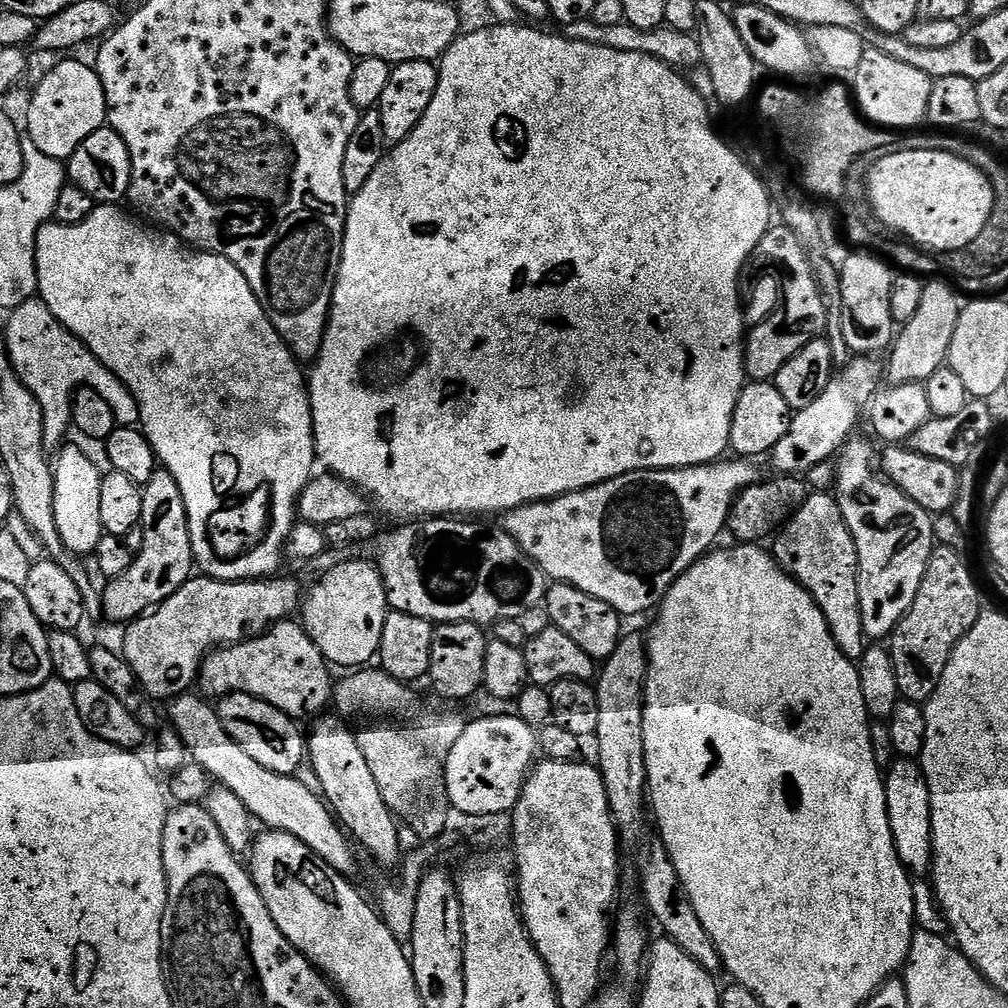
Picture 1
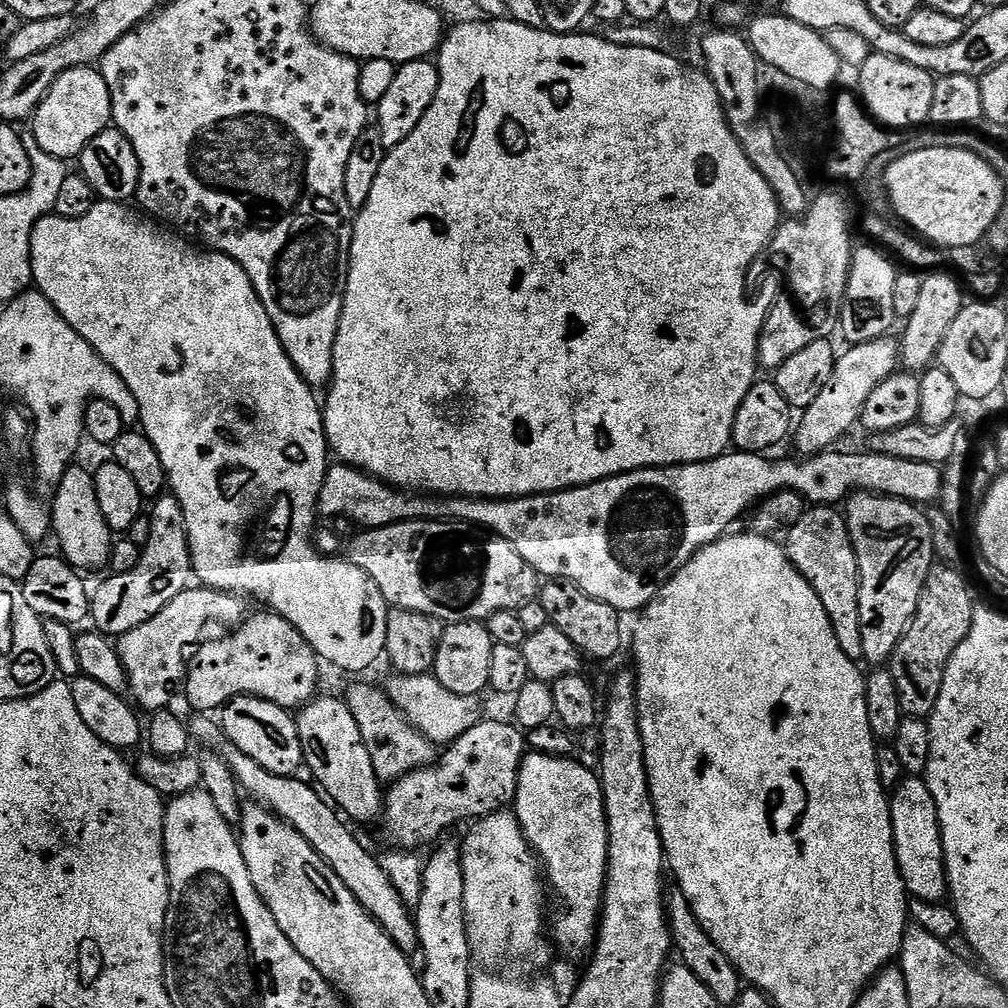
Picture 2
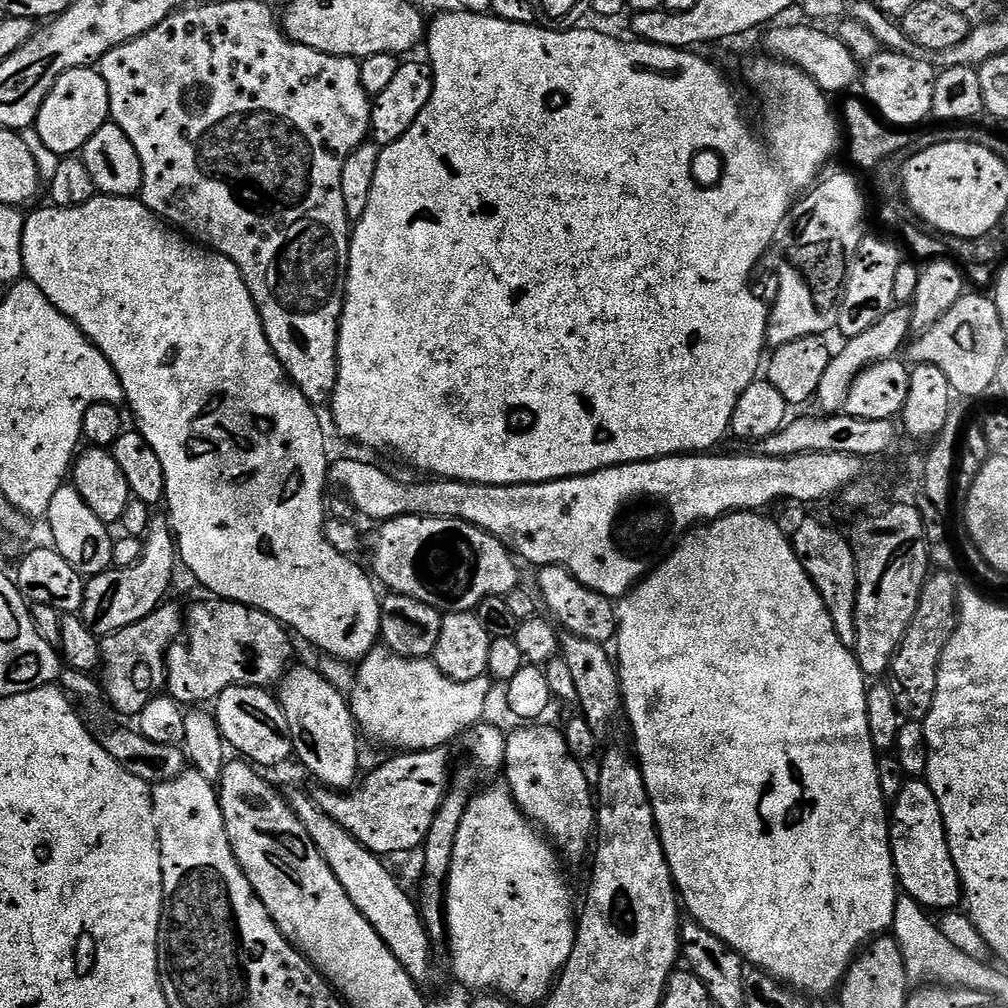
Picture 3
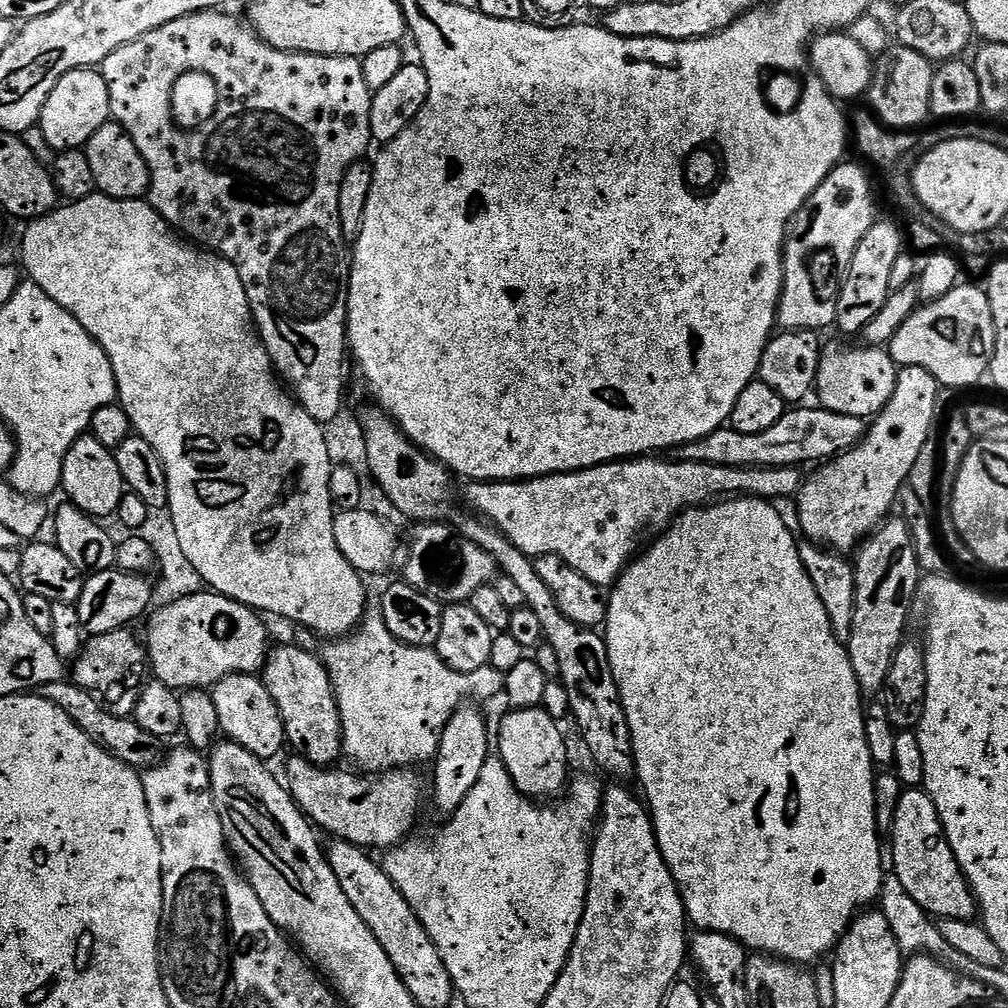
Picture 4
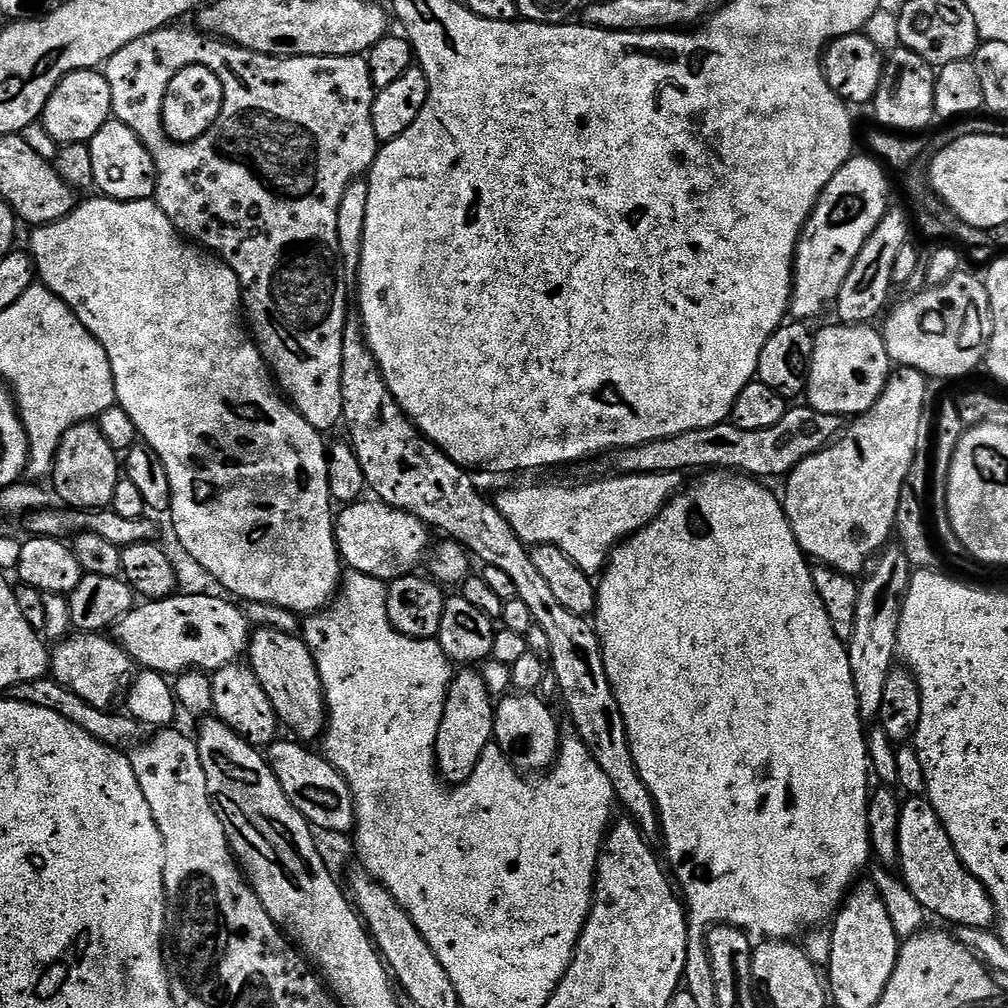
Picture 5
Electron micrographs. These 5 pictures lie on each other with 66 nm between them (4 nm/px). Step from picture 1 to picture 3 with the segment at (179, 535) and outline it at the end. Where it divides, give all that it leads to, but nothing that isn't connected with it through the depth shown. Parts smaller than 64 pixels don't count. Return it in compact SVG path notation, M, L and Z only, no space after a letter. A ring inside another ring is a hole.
M153 519L144 540L144 553L133 568L113 567L107 572L96 572L93 580L87 581L82 609L84 624L97 638L103 638L146 618L165 603L164 595L169 595L172 571L177 565L177 541L169 521Z

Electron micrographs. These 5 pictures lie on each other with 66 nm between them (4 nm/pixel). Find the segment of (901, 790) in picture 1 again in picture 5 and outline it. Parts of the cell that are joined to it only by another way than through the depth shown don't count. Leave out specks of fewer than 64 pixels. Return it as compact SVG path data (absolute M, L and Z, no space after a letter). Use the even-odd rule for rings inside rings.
M908 798L901 803L898 846L899 875L910 894L922 902L925 913L932 915L933 912L938 919L949 920L952 926L991 929L997 923L992 896L984 889L980 879L974 878L973 872L960 860L950 842L950 834L946 834L927 798Z

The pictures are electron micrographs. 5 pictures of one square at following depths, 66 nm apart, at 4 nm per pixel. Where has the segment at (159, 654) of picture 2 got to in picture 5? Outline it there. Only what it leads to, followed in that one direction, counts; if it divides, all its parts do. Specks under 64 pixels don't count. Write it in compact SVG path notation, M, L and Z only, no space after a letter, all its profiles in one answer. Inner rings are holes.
M101 633L72 634L59 641L50 652L51 679L66 686L66 690L74 690L78 698L98 709L111 709L115 700L123 697L136 672L136 665L124 648L106 637Z

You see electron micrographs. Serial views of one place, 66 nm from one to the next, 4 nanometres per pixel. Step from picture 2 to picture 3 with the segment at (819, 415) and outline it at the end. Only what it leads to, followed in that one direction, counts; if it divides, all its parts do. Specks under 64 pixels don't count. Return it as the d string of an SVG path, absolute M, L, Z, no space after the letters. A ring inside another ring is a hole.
M895 305L882 318L878 318L874 326L862 330L862 334L847 337L843 341L844 349L833 355L832 361L826 366L826 374L822 374L822 382L814 397L815 403L820 403L819 411L824 414L839 413L848 397L848 385L855 380L857 372L883 360L899 357L902 349L909 343L913 330L911 305Z

